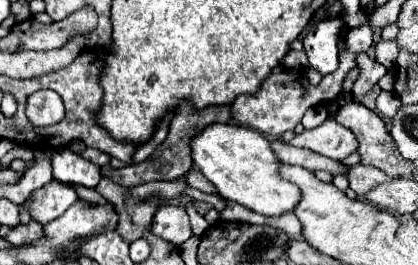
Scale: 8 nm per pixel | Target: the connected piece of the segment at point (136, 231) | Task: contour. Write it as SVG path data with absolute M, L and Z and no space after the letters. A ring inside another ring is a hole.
M102 178L100 184L96 186L96 190L102 196L108 196L108 200L112 204L118 206L118 214L120 214L120 224L118 224L118 234L126 240L126 242L134 242L138 238L142 238L142 234L150 228L150 222L154 218L154 212L158 208L158 200L144 200L144 202L136 202L130 198L128 188L116 186L112 180Z

